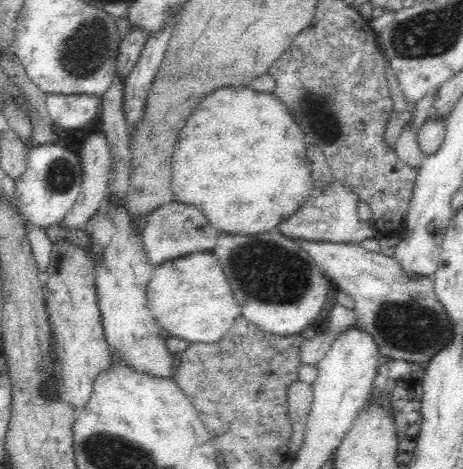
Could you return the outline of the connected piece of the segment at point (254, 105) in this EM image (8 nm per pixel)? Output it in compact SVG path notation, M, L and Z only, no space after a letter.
M219 88L211 94L207 94L201 102L199 108L195 108L195 112L191 112L191 116L187 118L187 124L181 128L179 132L179 140L175 144L175 152L173 152L173 164L171 164L171 188L174 194L174 200L183 204L191 204L196 206L207 216L207 220L213 224L213 228L221 230L221 233L231 232L231 234L257 234L257 232L267 232L275 230L277 224L287 220L299 210L299 207L313 194L313 177L311 177L310 162L308 161L306 152L306 143L303 131L299 128L294 117L287 107L271 94L265 92L255 92L251 88Z

